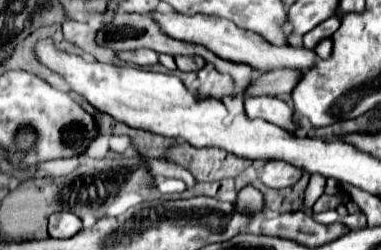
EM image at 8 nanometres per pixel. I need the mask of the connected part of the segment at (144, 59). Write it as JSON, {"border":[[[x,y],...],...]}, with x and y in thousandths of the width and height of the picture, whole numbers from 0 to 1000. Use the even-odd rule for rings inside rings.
{"border":[[[354,200],[354,256],[402,264],[402,256],[412,256],[412,216],[402,200]]]}

